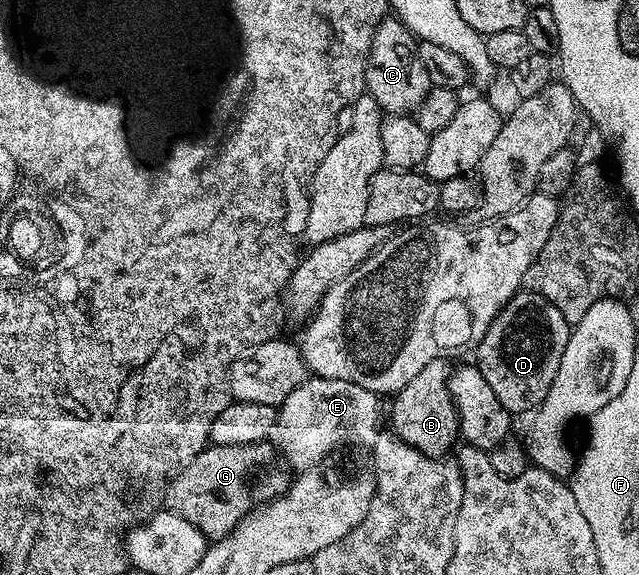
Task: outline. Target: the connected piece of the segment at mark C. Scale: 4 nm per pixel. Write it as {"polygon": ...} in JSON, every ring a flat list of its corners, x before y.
{"polygon":[[396,18,381,20,371,38,365,67,367,95,379,102,382,113,409,114,417,109,423,98,427,98,430,87,427,70,423,70,423,62,419,62,417,57,417,44,413,33]]}

